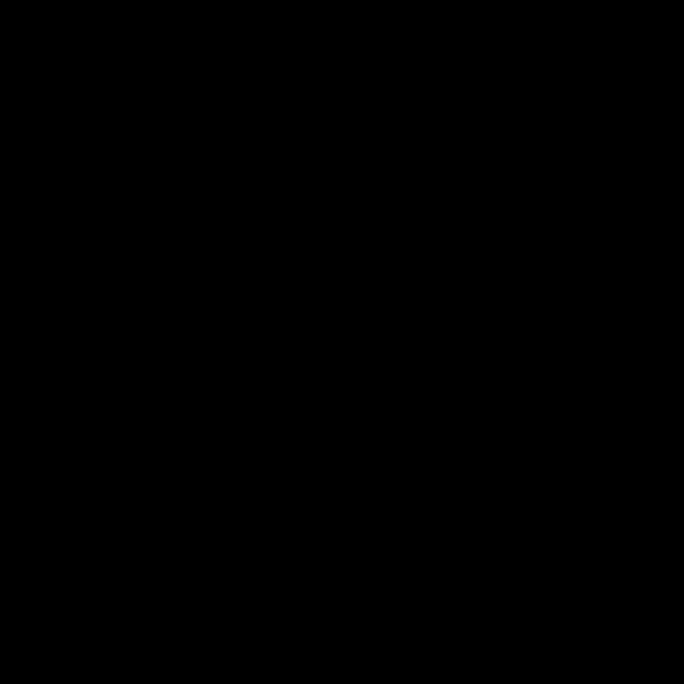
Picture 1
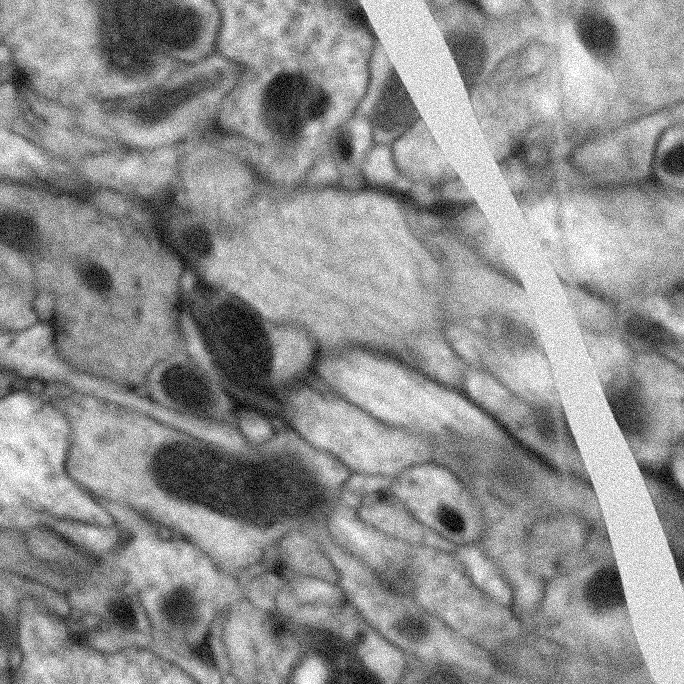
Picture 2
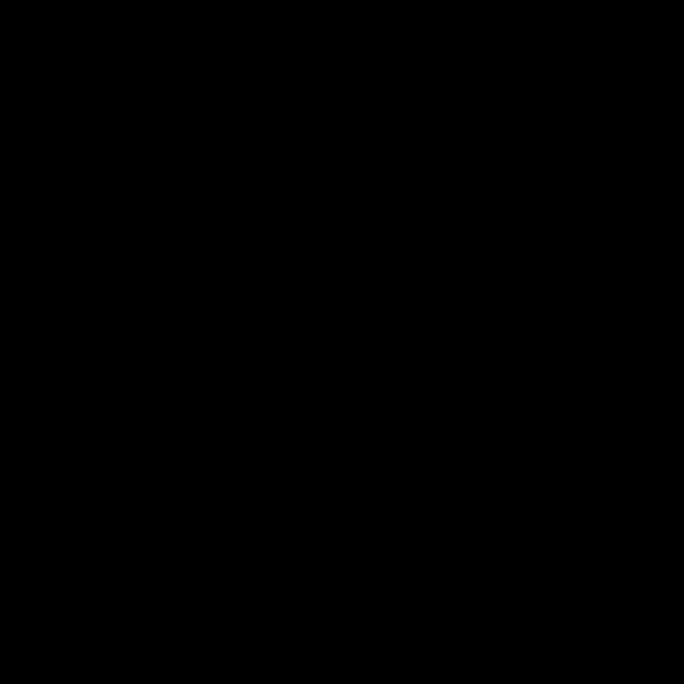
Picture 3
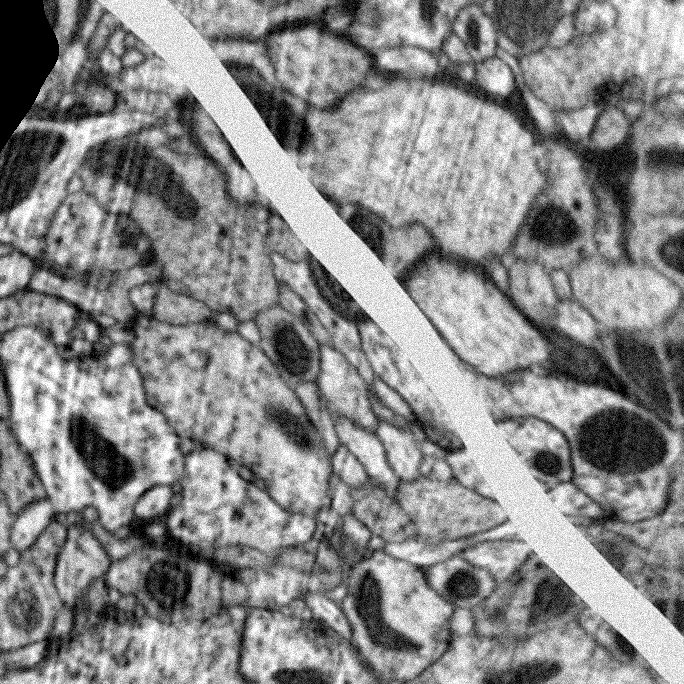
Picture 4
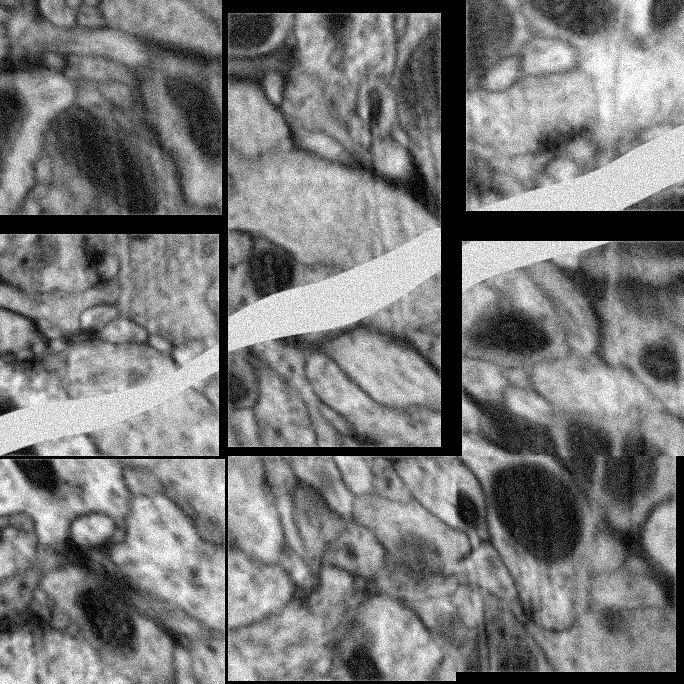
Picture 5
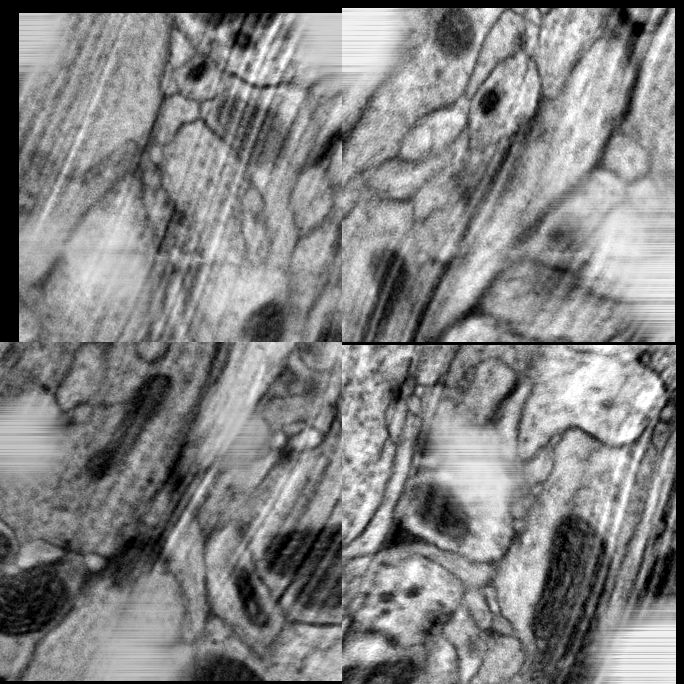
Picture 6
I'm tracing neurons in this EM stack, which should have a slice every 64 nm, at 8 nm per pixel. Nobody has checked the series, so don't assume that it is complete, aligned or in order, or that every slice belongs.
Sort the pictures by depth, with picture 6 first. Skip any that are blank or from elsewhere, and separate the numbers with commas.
6, 2, 4, 5

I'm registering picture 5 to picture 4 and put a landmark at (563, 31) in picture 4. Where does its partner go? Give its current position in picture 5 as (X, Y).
(508, 73)

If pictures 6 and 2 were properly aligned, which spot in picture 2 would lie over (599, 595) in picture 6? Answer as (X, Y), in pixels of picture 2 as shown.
(213, 455)

